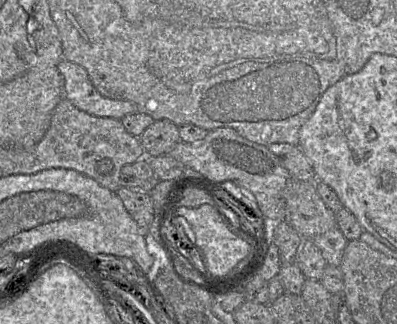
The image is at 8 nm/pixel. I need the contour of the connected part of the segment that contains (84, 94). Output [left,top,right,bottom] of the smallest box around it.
[58,59,138,120]

